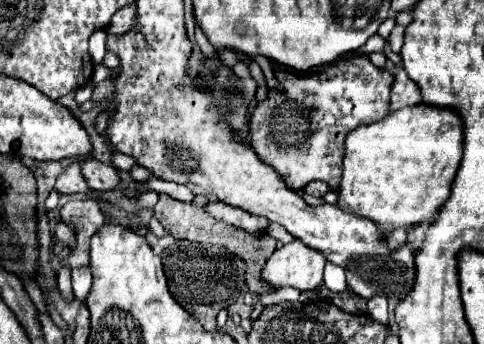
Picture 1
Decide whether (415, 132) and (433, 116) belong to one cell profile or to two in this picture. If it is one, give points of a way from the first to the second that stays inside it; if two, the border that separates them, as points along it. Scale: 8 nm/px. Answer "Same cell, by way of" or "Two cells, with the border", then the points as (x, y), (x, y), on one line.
Same cell, by way of (421, 123)

